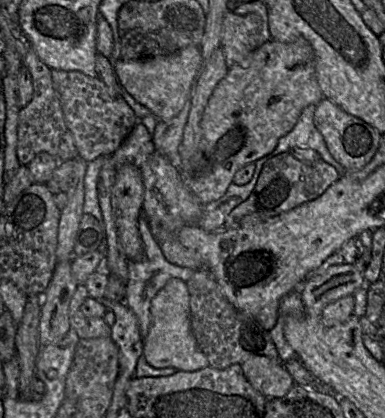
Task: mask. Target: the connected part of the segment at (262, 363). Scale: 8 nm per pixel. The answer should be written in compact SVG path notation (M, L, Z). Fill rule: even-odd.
M257 356L240 365L252 387L267 398L281 398L296 384L279 358Z

